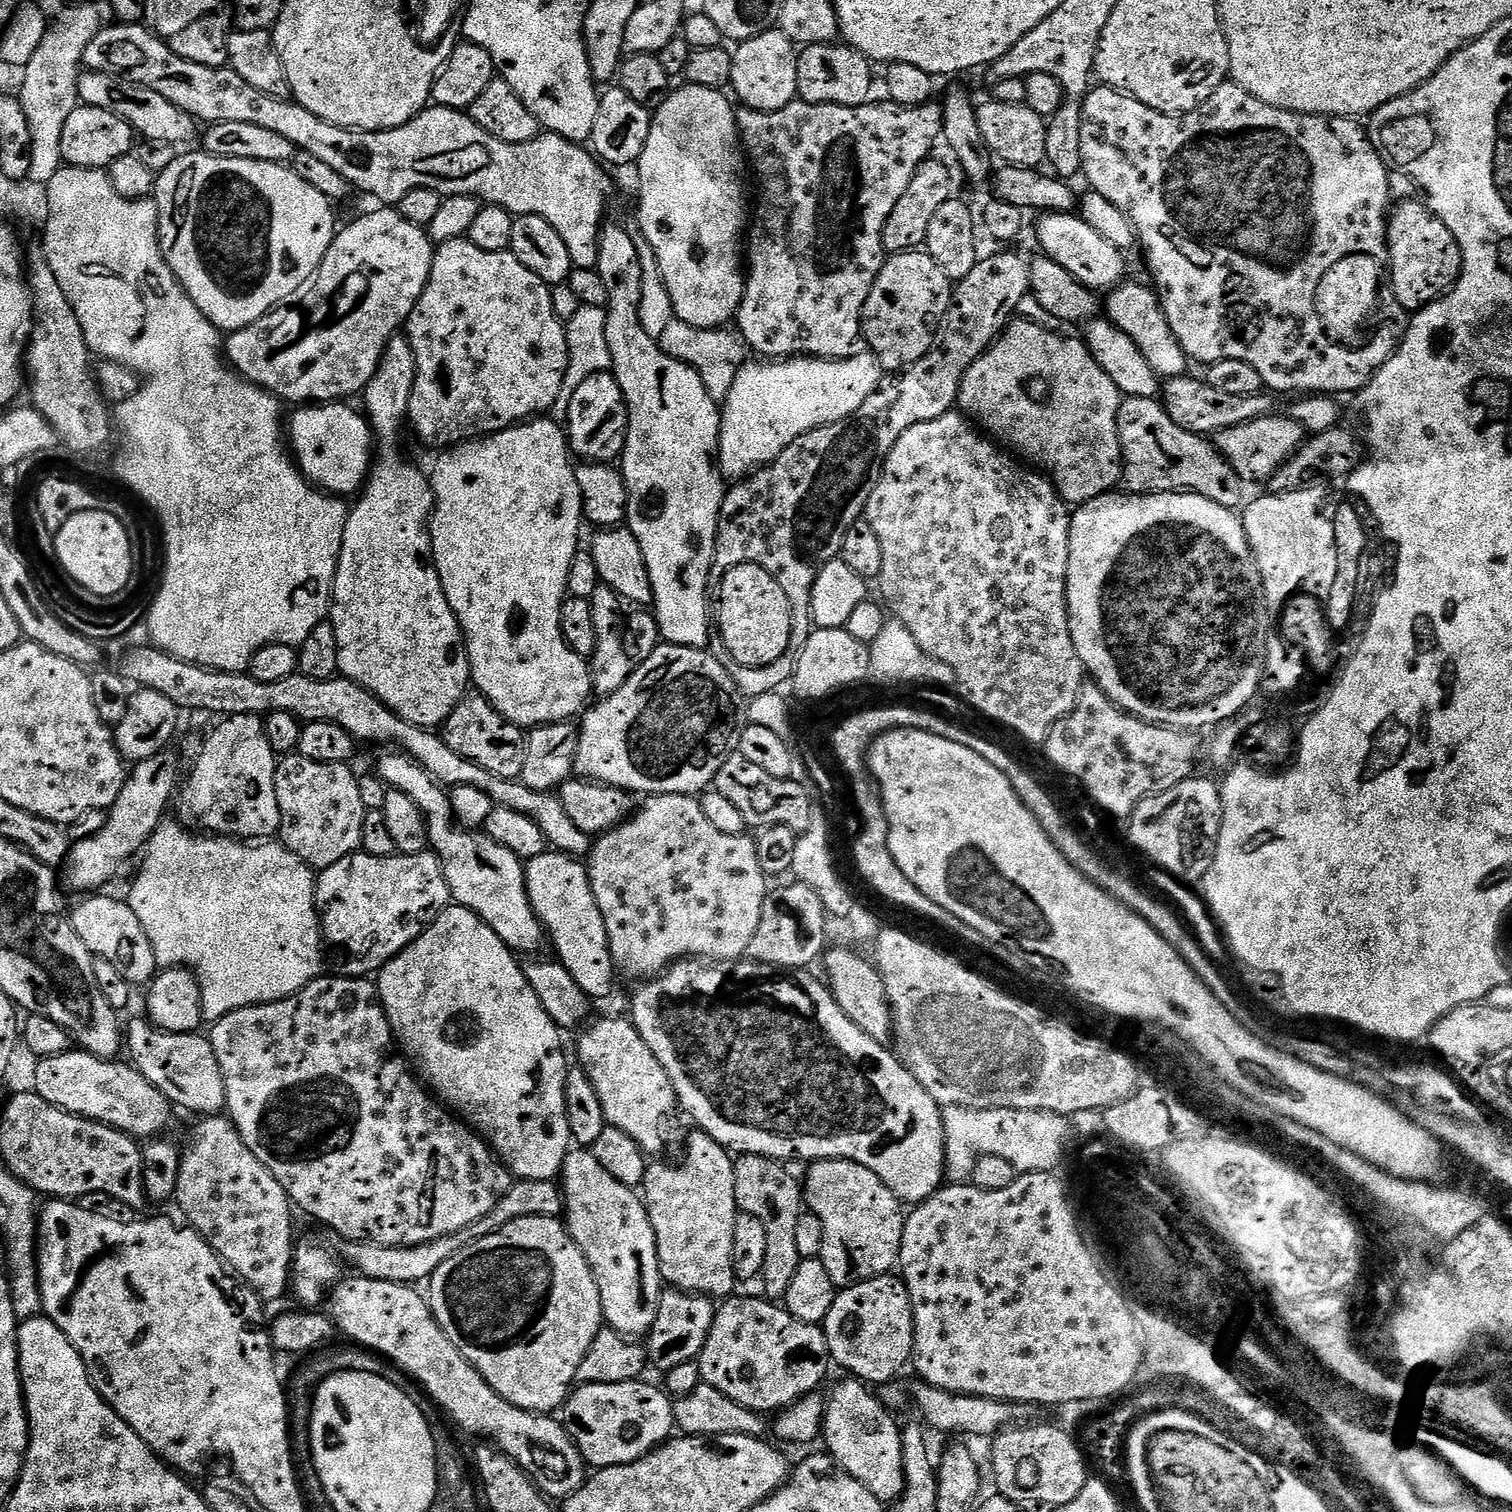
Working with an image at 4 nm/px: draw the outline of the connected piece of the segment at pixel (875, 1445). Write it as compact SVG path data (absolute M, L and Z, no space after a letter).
M844 1378L848 1380L844 1380L840 1385L837 1386L836 1389L833 1390L832 1393L827 1393L826 1403L824 1406L824 1426L822 1429L822 1441L824 1440L824 1444L826 1447L827 1455L831 1456L833 1460L836 1461L837 1464L840 1465L841 1468L844 1469L846 1474L850 1474L855 1478L858 1482L862 1482L862 1486L866 1486L866 1490L870 1490L870 1494L874 1494L874 1498L878 1498L882 1502L895 1502L900 1499L900 1495L904 1493L904 1471L902 1470L902 1438L904 1437L904 1433L902 1431L901 1425L898 1423L896 1425L896 1420L893 1413L890 1411L887 1404L884 1403L883 1399L879 1395L876 1396L871 1387L865 1384L864 1381L858 1380L855 1378Z

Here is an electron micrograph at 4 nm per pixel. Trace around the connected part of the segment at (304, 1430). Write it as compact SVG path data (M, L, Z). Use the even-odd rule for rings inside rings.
M333 1343L331 1346L317 1348L315 1352L307 1353L304 1360L296 1368L296 1373L292 1376L292 1381L287 1381L286 1395L288 1398L288 1411L294 1413L296 1421L290 1425L290 1439L292 1444L304 1444L304 1440L310 1440L310 1418L312 1417L312 1397L316 1395L316 1387L326 1378L338 1374L339 1372L365 1372L386 1378L392 1384L403 1385L406 1380L405 1373L397 1368L395 1364L387 1359L381 1358L377 1353L359 1346L348 1346L352 1348L343 1348L342 1345Z

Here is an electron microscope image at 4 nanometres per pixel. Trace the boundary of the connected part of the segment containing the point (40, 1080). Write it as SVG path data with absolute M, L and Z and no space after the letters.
M69 1050L57 1056L46 1056L36 1068L34 1091L50 1106L72 1112L75 1116L84 1116L88 1120L97 1120L111 1128L117 1128L133 1138L156 1138L172 1120L174 1105L167 1100L144 1075L133 1068L131 1063L119 1064L119 1059L104 1060L92 1052Z

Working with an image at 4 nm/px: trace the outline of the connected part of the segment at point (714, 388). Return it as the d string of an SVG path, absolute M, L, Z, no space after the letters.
M673 319L658 339L660 349L663 350L664 353L669 354L675 360L690 365L696 370L702 378L703 385L710 390L710 396L718 402L722 402L725 397L728 396L730 387L733 385L738 370L740 367L744 366L748 358L746 357L746 354L748 355L747 349L740 338L735 333L730 334L726 331L728 330L724 328L694 327L690 326L689 323Z

